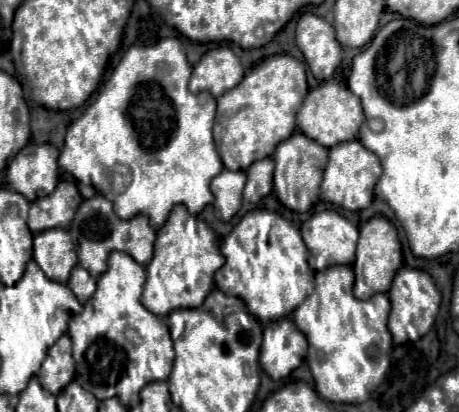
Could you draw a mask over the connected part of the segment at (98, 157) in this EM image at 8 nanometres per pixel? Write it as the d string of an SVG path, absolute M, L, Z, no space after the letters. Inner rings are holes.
M164 38L160 40L158 44L154 46L130 46L126 50L126 54L122 56L120 64L116 66L116 70L112 72L110 80L104 84L104 88L100 90L100 96L94 100L94 104L78 118L70 124L68 132L66 132L66 138L64 138L64 148L62 148L62 154L60 154L60 168L64 168L66 172L74 174L74 178L82 184L88 184L88 186L94 186L100 194L104 194L108 200L114 202L114 208L116 208L116 214L124 220L136 216L136 214L146 214L150 218L150 224L152 228L160 228L166 218L168 218L168 212L176 206L176 204L186 204L188 212L190 214L198 214L202 212L204 206L208 206L210 202L214 202L214 196L210 192L210 180L222 172L224 164L216 152L216 146L214 146L214 138L212 138L212 124L214 124L214 114L216 114L216 98L208 92L200 92L200 94L192 94L188 90L188 80L190 80L190 74L192 74L192 68L186 60L186 52L184 52L184 46L178 38ZM114 166L114 192L106 186L106 172Z

